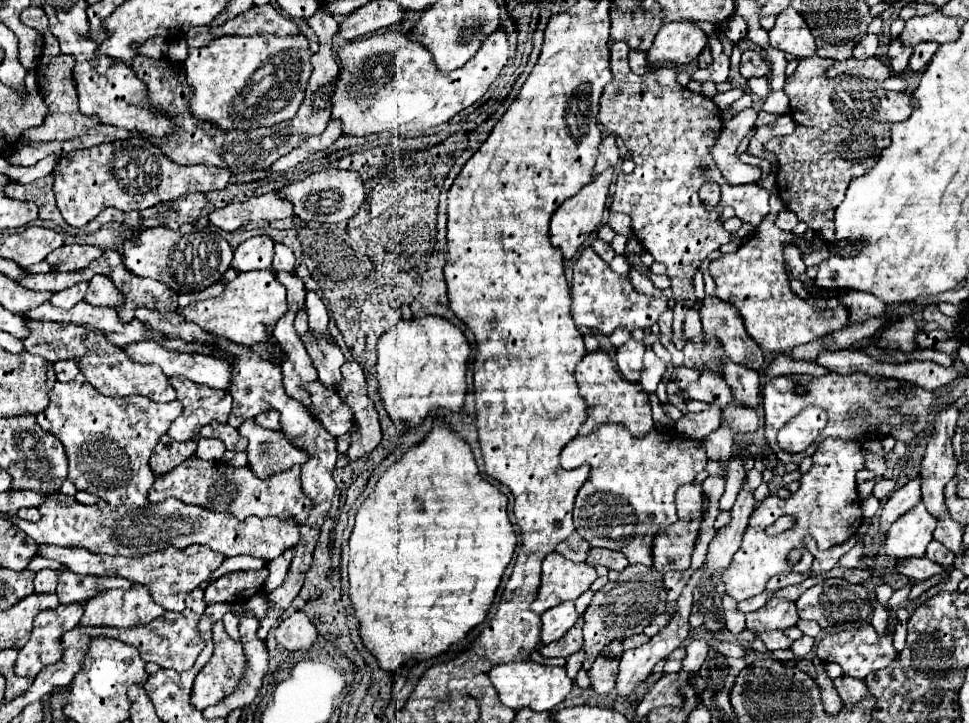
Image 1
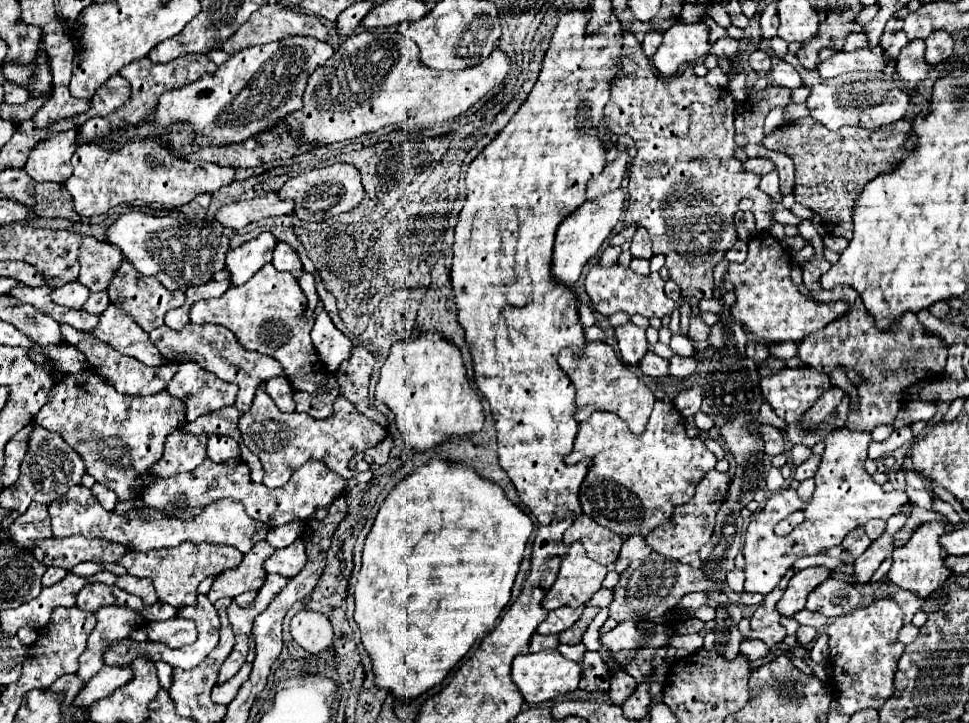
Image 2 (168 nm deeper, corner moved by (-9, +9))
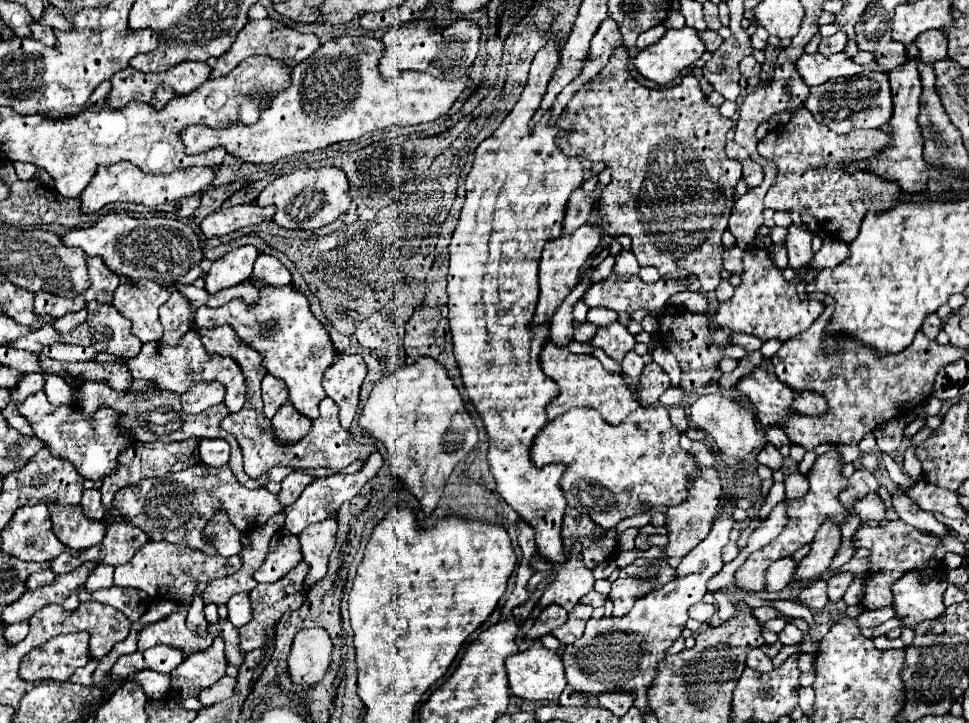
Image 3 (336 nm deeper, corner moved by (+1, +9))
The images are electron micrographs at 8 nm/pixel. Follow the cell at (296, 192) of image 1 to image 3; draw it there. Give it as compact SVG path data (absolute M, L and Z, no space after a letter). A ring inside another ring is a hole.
M319 167L319 169L303 169L283 175L269 183L263 193L255 201L261 207L275 205L277 211L273 221L287 229L319 229L323 223L335 221L341 213L347 211L351 203L349 195L349 181L347 175L339 167Z

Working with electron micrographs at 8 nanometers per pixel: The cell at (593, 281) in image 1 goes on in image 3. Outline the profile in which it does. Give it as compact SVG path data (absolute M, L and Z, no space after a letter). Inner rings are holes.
M611 275L603 281L597 281L593 283L587 293L583 295L583 301L587 303L587 307L607 307L607 309L613 309L617 313L633 313L637 309L643 309L647 313L659 313L665 305L667 305L667 299L677 293L677 291L685 291L687 289L687 283L681 281L681 283L667 283L663 279L655 281L655 283L643 283L637 275Z

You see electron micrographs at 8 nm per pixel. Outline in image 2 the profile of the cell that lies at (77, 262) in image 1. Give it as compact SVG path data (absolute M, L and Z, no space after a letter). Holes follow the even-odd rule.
M83 237L81 245L81 273L79 281L91 291L107 291L111 277L123 263L123 253L119 247L101 243L93 237Z

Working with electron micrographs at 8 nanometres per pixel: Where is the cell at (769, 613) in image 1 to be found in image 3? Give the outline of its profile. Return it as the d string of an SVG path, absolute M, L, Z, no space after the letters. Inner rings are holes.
M831 521L821 525L821 529L817 531L817 537L811 543L811 551L807 553L805 559L799 561L795 569L795 575L797 575L795 583L807 585L815 581L815 577L827 573L831 559L839 549L839 541L841 541L841 531L837 529L837 525L833 525Z

